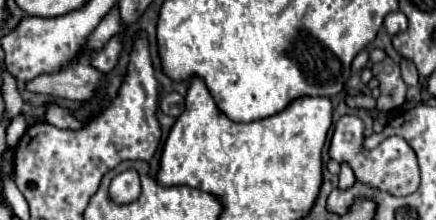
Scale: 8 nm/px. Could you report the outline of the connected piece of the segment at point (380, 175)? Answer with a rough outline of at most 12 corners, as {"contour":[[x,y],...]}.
{"contour":[[344,115],[330,157],[390,195],[420,185],[414,149],[388,137],[364,149],[364,121]]}

